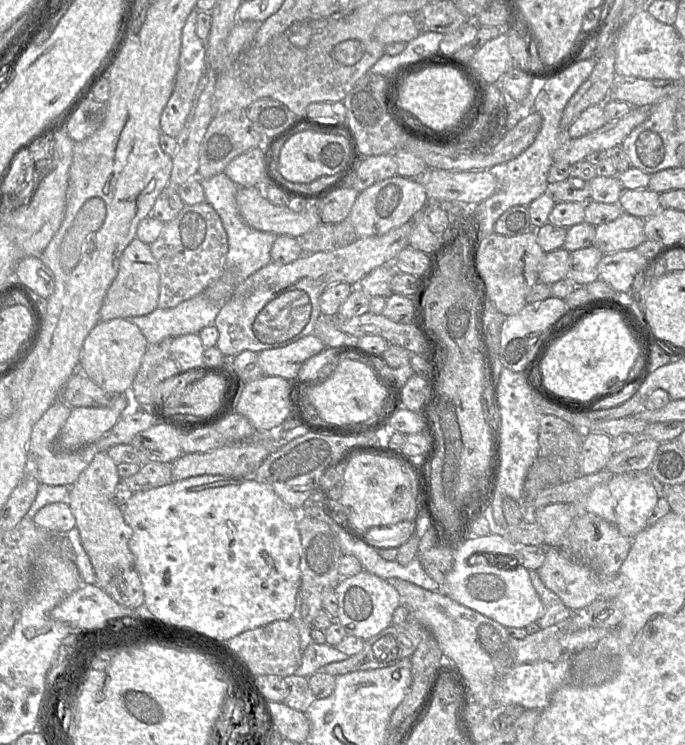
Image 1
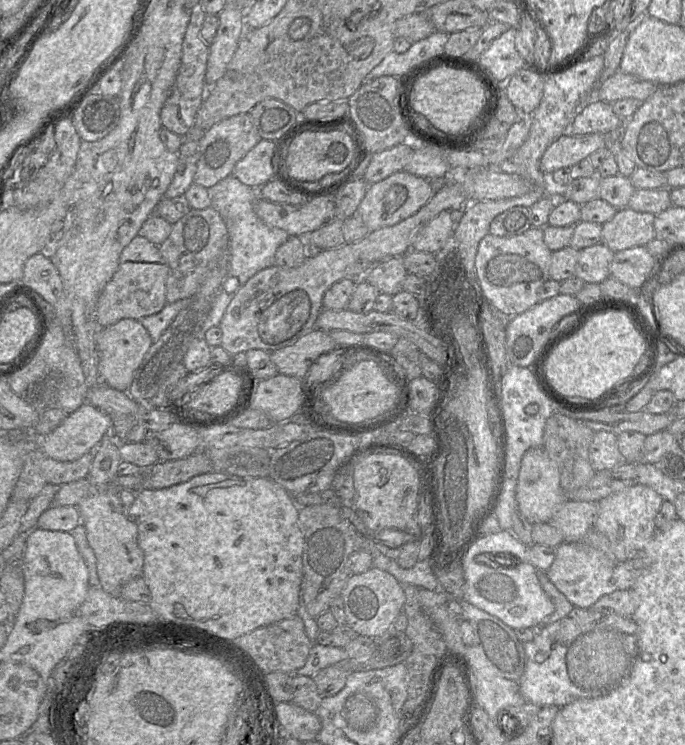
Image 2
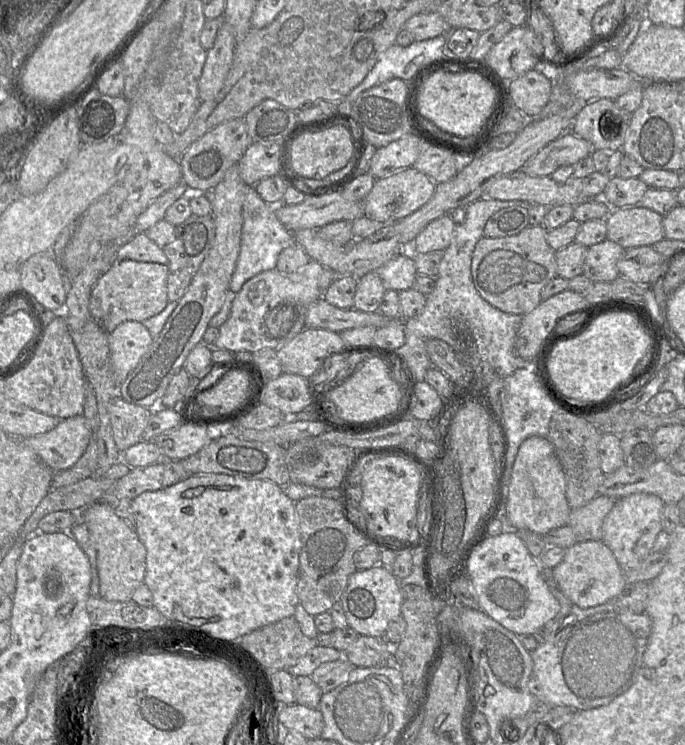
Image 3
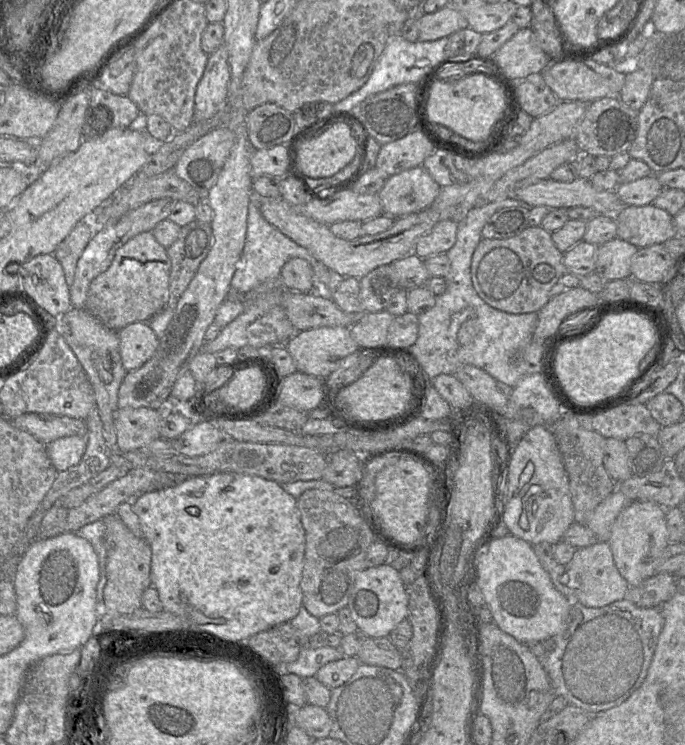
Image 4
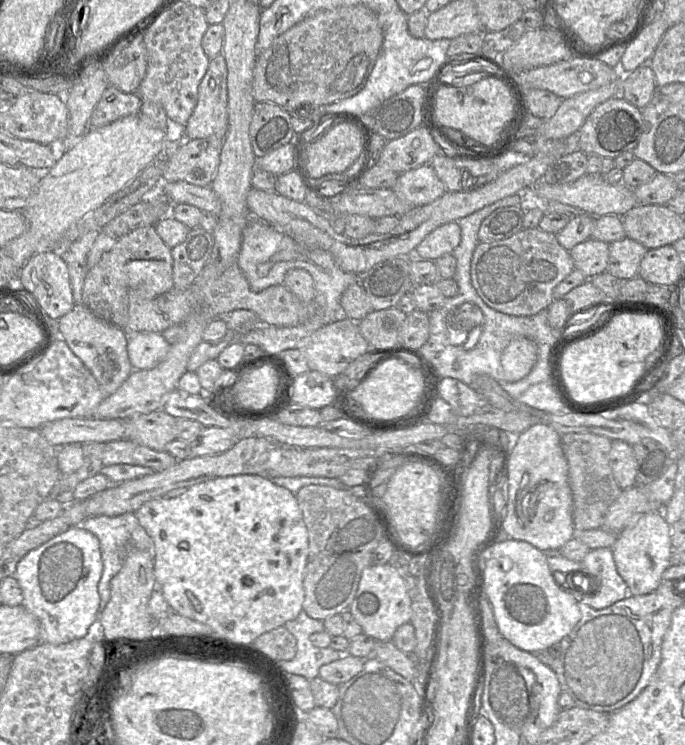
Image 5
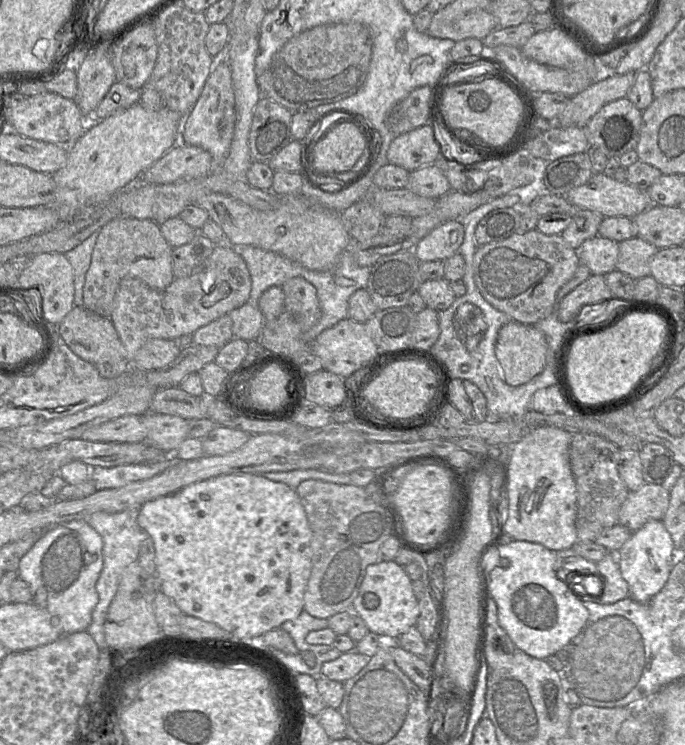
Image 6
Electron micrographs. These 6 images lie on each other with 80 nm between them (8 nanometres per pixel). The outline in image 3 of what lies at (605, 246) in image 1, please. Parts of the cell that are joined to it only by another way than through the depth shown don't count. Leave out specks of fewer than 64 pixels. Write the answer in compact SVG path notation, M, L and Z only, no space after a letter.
M640 205L612 209L606 217L607 239L624 249L653 246L665 237L663 217Z

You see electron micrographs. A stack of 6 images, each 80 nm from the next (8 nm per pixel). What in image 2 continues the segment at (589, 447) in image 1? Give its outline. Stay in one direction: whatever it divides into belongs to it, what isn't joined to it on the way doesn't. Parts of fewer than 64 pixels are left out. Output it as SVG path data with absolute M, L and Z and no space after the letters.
M609 431L596 432L590 444L589 460L596 472L621 464L623 458L618 449L617 434Z

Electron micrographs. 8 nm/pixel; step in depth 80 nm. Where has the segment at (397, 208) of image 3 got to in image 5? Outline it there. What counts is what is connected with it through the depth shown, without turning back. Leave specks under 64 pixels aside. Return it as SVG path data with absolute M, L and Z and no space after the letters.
M430 164L399 174L392 190L411 207L432 203L447 191Z

